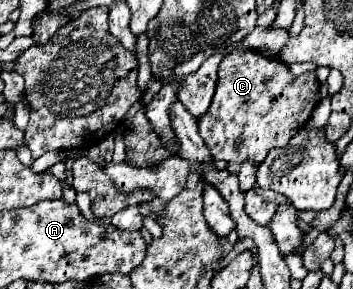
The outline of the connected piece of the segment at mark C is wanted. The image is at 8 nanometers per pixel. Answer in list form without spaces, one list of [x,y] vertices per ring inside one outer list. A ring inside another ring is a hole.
[[[235,49],[225,55],[219,63],[217,71],[217,89],[213,95],[213,103],[209,111],[199,117],[199,129],[203,129],[203,141],[209,147],[213,159],[223,159],[229,163],[229,171],[237,173],[241,161],[251,159],[253,163],[261,163],[267,153],[275,147],[283,147],[309,119],[313,107],[319,103],[319,83],[315,73],[303,73],[295,77],[287,65],[275,57],[267,57],[255,49]]]

